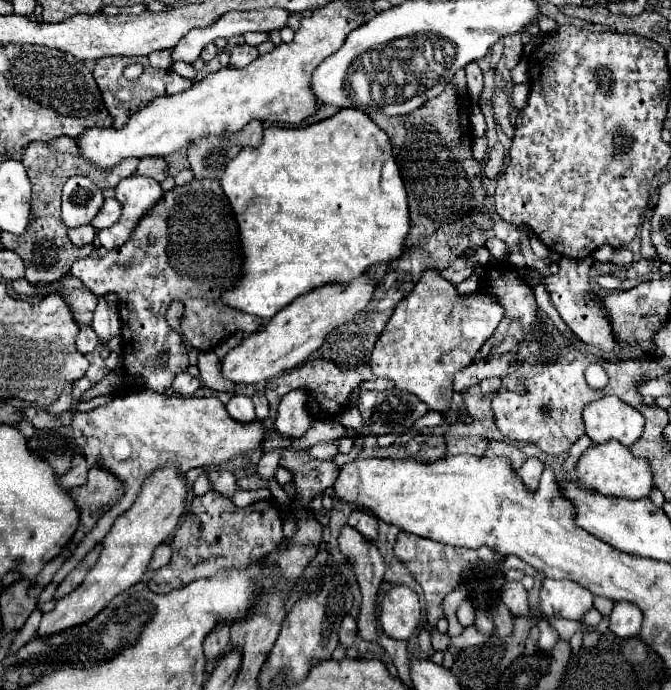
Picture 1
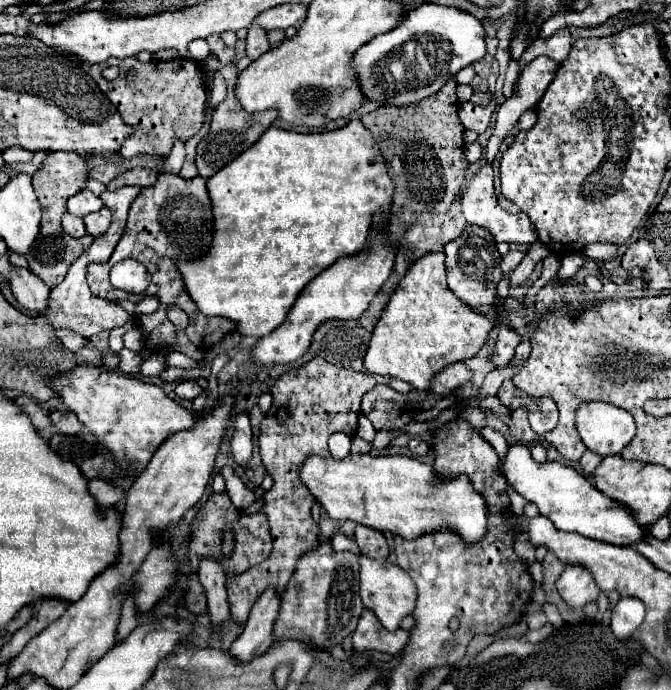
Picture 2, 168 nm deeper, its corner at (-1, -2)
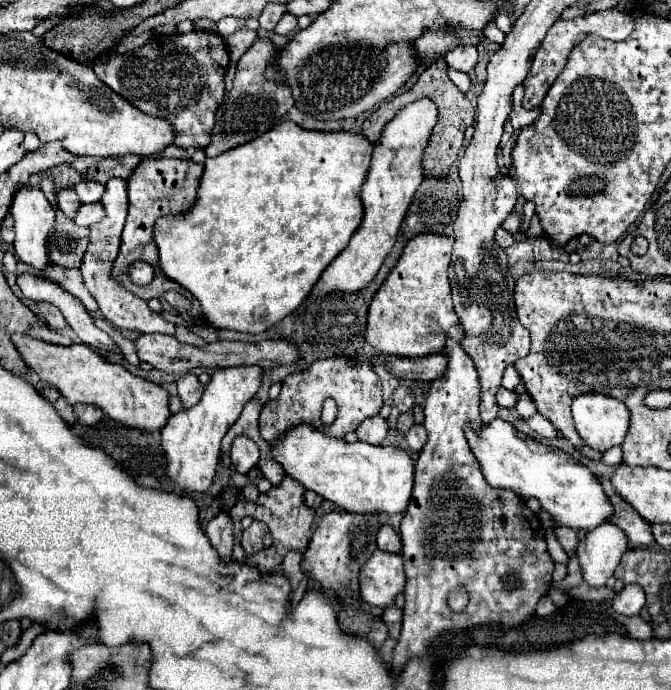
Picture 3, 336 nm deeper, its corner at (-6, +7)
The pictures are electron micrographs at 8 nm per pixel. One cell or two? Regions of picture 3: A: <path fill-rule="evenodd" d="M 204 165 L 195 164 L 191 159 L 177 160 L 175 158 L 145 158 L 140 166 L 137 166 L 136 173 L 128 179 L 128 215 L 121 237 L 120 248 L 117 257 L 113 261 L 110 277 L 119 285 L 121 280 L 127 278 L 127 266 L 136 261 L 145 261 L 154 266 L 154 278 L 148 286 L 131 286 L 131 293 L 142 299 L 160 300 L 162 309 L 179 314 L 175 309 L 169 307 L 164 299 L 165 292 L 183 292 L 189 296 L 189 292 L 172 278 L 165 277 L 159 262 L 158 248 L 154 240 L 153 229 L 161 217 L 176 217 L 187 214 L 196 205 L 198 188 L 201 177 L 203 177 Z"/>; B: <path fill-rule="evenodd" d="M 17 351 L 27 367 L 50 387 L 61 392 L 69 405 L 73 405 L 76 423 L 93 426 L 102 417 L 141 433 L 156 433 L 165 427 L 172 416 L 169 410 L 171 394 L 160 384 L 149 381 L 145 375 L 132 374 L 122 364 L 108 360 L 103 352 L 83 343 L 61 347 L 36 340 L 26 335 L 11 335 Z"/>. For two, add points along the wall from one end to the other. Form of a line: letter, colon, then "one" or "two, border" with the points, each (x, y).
A: one
B: two, border (73, 405), (75, 403), (95, 405), (104, 416)

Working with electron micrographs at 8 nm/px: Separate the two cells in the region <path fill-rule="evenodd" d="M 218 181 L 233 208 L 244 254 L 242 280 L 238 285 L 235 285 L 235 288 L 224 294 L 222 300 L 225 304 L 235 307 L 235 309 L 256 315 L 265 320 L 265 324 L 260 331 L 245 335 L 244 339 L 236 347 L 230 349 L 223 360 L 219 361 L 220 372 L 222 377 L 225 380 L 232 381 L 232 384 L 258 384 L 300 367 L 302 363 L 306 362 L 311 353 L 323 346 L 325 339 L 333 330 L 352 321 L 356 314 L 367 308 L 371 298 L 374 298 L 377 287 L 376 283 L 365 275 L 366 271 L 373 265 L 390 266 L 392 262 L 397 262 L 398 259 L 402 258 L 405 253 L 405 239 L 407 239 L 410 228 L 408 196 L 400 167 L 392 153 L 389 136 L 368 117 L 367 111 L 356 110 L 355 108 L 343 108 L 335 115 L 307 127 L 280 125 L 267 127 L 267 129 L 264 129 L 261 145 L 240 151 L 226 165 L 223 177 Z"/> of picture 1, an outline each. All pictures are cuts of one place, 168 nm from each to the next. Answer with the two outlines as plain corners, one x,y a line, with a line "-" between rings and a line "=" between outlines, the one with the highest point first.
343,108
338,113
335,113
335,115
327,117
326,119
323,119
322,121
319,121
317,123
315,122
307,127
288,127
280,125
267,127
267,129
264,129
264,136
261,145
256,148
246,148
240,151
240,153
238,153
238,155
236,155
235,158
233,158
233,160
230,161
228,165
226,165
226,168
223,172
223,177
221,177
221,179
218,179
218,181
221,184
222,191
224,191
225,196
227,196
227,200
231,203
231,207
233,208
240,232
240,240
243,246
244,254
244,274
242,280
239,282
238,285
235,285
235,288
230,289
227,294
224,294
222,300
225,302
225,304
231,307
235,307
235,309
239,309
240,311
244,311
247,314
249,313
251,315
256,315
262,320
271,320
276,313
280,313
281,309
286,308
287,305
293,303
295,299
298,299
299,297
304,296
307,293
311,293
311,291
315,291
315,289
319,289
319,287
322,287
323,285
341,284
353,281
355,280
355,278
363,276
370,267
373,267
373,265
390,266
392,262
397,262
398,259
402,258
405,253
405,239
407,239
407,233
409,233
410,228
410,212
406,187
402,179
400,167
392,153
392,144
389,136
386,135
383,129
378,127
378,125
368,117
367,111
356,110
355,108
=
364,274
347,283
323,285
295,299
271,320
265,321
260,331
245,335
236,347
228,351
219,361
222,377
232,384
258,384
300,367
311,353
323,346
333,330
352,321
356,314
367,308
376,288
376,283

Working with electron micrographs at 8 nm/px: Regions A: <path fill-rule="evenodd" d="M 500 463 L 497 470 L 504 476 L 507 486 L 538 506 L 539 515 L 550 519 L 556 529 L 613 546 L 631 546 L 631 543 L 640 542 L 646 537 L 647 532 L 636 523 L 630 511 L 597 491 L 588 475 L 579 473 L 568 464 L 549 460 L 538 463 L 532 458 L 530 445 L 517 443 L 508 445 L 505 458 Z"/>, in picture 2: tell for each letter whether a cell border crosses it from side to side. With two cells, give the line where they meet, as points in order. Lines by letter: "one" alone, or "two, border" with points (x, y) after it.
A: one

